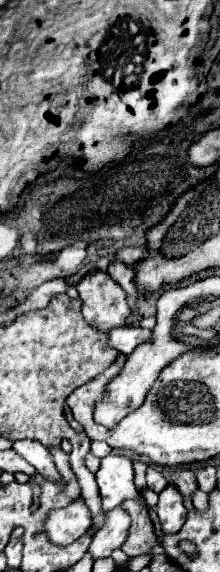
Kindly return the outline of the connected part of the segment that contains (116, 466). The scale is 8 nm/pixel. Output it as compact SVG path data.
M110 453L102 459L102 465L96 473L96 483L102 495L101 508L105 513L126 497L134 497L138 491L134 485L132 461L122 453Z

